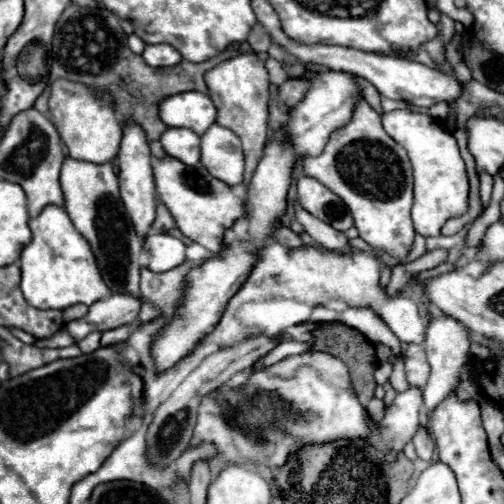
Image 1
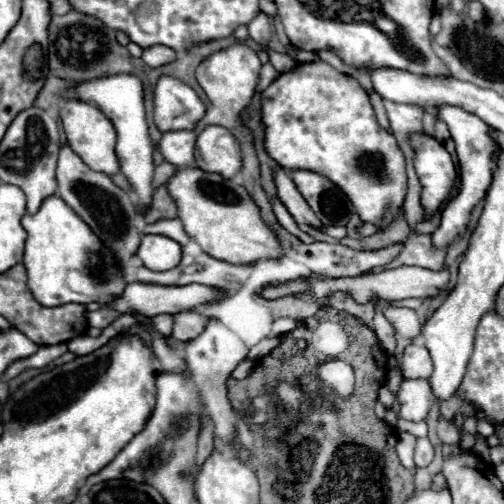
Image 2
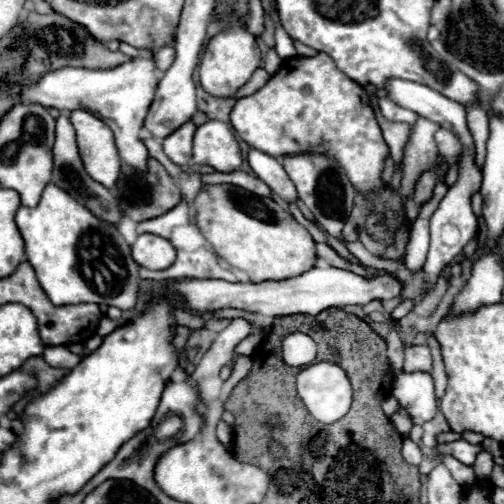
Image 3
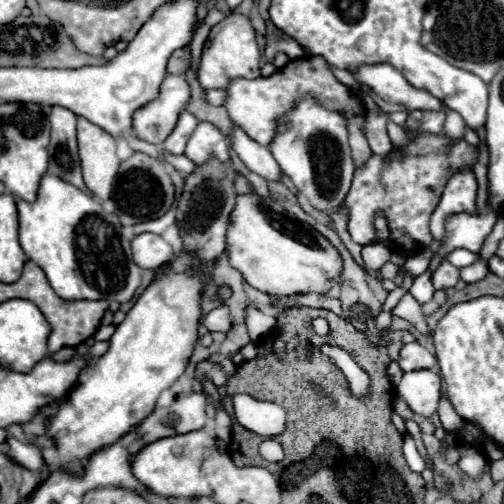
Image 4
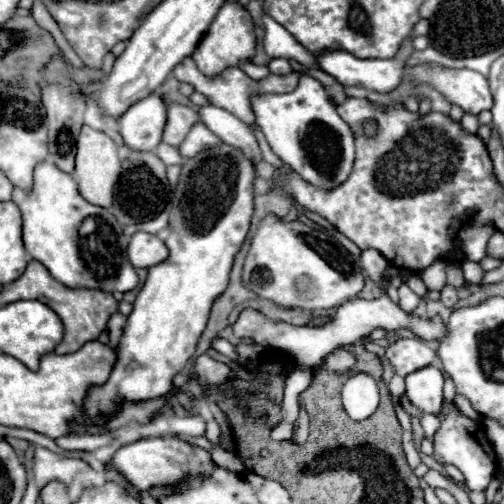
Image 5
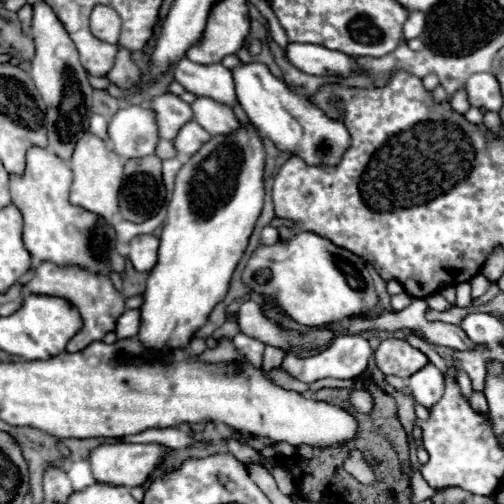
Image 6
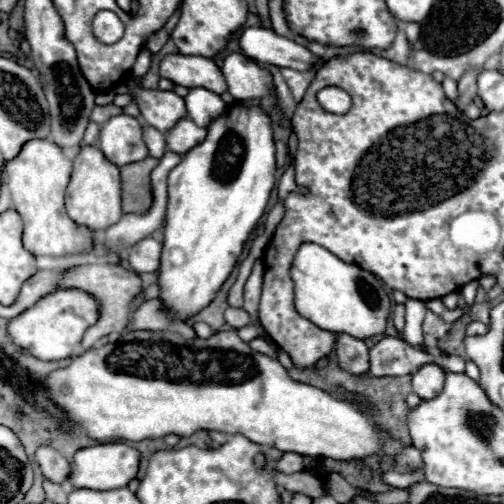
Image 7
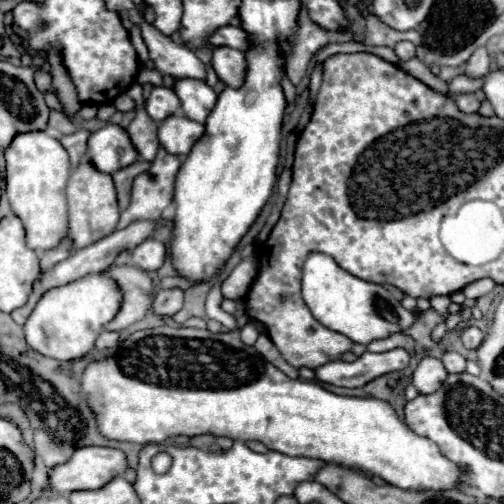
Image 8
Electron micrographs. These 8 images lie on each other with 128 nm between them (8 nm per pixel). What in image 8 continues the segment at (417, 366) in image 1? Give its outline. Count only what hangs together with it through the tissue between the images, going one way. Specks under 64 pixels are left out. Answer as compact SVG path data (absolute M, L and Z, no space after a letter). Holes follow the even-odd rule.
M394 348L380 354L364 352L356 362L334 360L320 366L316 370L316 378L320 382L328 382L334 386L360 388L382 374L404 370L408 362L410 362L410 354L404 348Z

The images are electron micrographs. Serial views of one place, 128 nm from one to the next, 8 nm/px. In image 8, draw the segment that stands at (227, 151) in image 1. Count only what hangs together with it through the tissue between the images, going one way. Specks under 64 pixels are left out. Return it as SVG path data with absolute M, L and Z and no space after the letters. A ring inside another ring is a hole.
M174 114L158 124L160 144L170 154L188 154L202 134L204 124L188 120L184 114Z

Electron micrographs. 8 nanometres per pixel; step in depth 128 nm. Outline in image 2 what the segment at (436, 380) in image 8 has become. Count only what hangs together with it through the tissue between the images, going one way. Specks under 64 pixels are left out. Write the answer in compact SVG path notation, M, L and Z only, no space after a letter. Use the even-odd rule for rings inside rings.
M404 380L400 386L398 402L400 418L410 422L424 420L432 404L432 388L428 388L428 380Z

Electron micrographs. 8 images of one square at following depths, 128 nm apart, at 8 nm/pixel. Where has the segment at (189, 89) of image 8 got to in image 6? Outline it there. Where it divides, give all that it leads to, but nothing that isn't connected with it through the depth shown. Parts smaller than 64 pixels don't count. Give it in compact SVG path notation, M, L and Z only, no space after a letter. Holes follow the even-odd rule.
M196 98L192 102L194 120L212 136L228 136L240 130L240 122L232 108L214 102L212 98Z

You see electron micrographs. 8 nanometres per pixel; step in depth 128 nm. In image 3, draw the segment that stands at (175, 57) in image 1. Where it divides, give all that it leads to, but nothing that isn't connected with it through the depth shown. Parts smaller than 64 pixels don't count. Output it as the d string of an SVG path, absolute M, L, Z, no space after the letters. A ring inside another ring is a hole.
M164 46L164 48L154 52L154 60L156 60L156 68L158 70L166 72L170 68L170 64L172 64L172 52L174 52L172 46Z

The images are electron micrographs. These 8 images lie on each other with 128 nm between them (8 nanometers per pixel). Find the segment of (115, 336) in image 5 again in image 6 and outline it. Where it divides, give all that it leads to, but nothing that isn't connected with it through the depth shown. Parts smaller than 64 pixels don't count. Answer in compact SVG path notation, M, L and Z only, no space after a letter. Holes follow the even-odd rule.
M126 310L116 322L116 336L118 338L132 338L140 330L140 310Z

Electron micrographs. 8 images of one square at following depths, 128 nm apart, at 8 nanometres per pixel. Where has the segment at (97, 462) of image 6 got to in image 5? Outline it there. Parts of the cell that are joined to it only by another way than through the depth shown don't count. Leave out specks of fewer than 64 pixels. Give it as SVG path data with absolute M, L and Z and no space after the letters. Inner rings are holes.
M172 436L172 438L144 438L132 444L122 446L112 456L114 468L136 488L136 490L150 490L154 486L178 486L182 482L210 476L210 452L192 446L190 442ZM194 450L196 450L196 464L194 464Z

